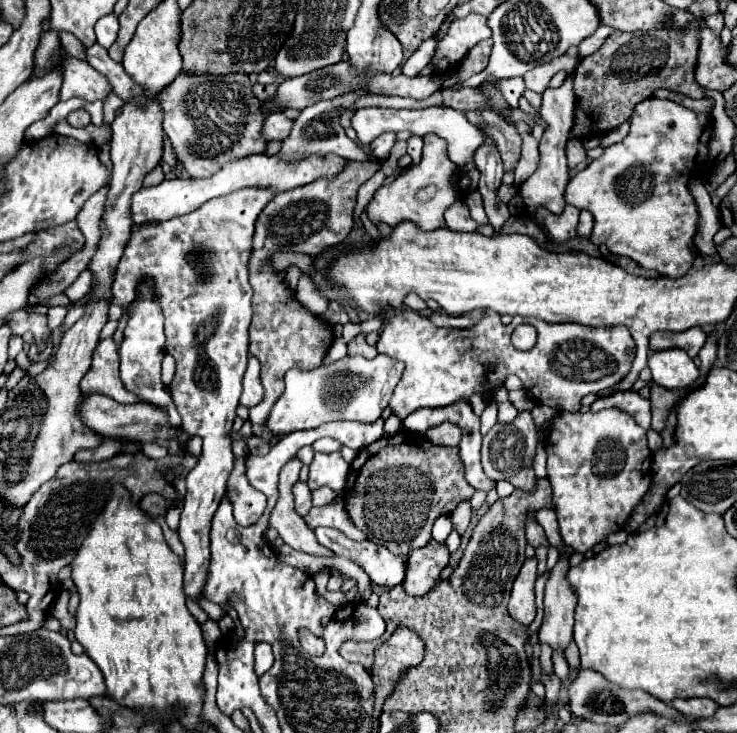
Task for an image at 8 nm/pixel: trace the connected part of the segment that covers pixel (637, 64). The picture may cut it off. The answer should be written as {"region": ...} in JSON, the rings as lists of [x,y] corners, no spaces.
{"region":[[[665,20],[665,24],[661,28],[655,28],[651,32],[613,32],[603,46],[593,52],[591,56],[587,56],[575,74],[575,96],[577,96],[577,108],[575,108],[575,126],[573,132],[577,138],[587,138],[589,134],[605,134],[611,128],[617,128],[619,124],[623,124],[625,120],[631,118],[633,108],[643,102],[645,98],[649,98],[657,88],[667,88],[667,90],[675,90],[681,92],[689,98],[703,98],[705,90],[701,90],[701,86],[697,86],[695,82],[695,68],[697,68],[697,54],[699,54],[699,36],[701,36],[701,20],[693,20],[689,22],[685,28],[679,28],[675,24],[671,24],[669,20]]]}

